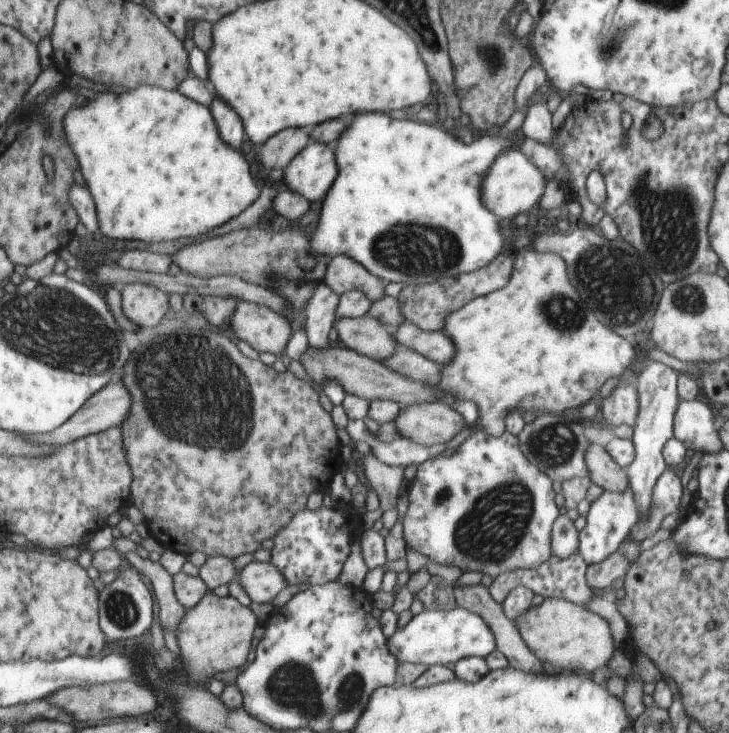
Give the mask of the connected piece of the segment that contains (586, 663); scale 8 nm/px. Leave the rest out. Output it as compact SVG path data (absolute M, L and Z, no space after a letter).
M548 597L538 606L530 606L522 616L518 616L514 626L518 628L522 642L526 642L536 658L542 664L550 663L552 668L560 672L593 673L597 668L604 668L617 649L610 624L602 616L584 608L584 605L568 600Z

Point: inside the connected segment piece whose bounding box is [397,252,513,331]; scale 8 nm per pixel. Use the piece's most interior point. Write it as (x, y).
(427, 305)

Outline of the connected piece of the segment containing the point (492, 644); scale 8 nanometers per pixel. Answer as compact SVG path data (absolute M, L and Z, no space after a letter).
M455 607L454 609L445 608L444 610L428 610L424 609L420 614L413 615L410 622L402 628L396 628L392 638L386 638L386 648L390 654L394 654L394 658L400 664L422 664L422 666L445 666L446 664L456 664L458 660L468 657L486 658L490 652L496 648L496 638L494 638L493 630L490 626L474 612L464 610L464 608Z

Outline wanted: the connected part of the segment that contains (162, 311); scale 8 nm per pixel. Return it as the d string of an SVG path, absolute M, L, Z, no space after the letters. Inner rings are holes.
M125 284L121 290L122 312L140 328L156 327L165 321L169 296L148 284Z

